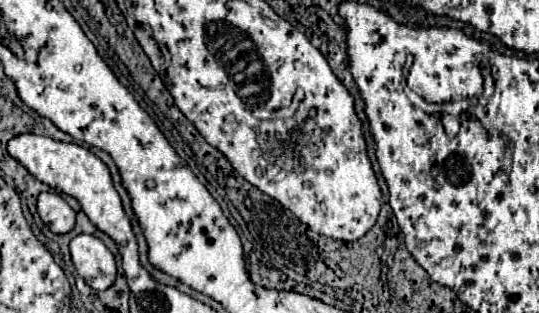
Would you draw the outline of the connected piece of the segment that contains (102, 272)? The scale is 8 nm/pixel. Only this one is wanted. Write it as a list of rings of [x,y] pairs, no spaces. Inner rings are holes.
[[[78,234],[70,240],[70,254],[76,272],[94,290],[106,290],[116,280],[116,260],[104,242],[90,234]]]

